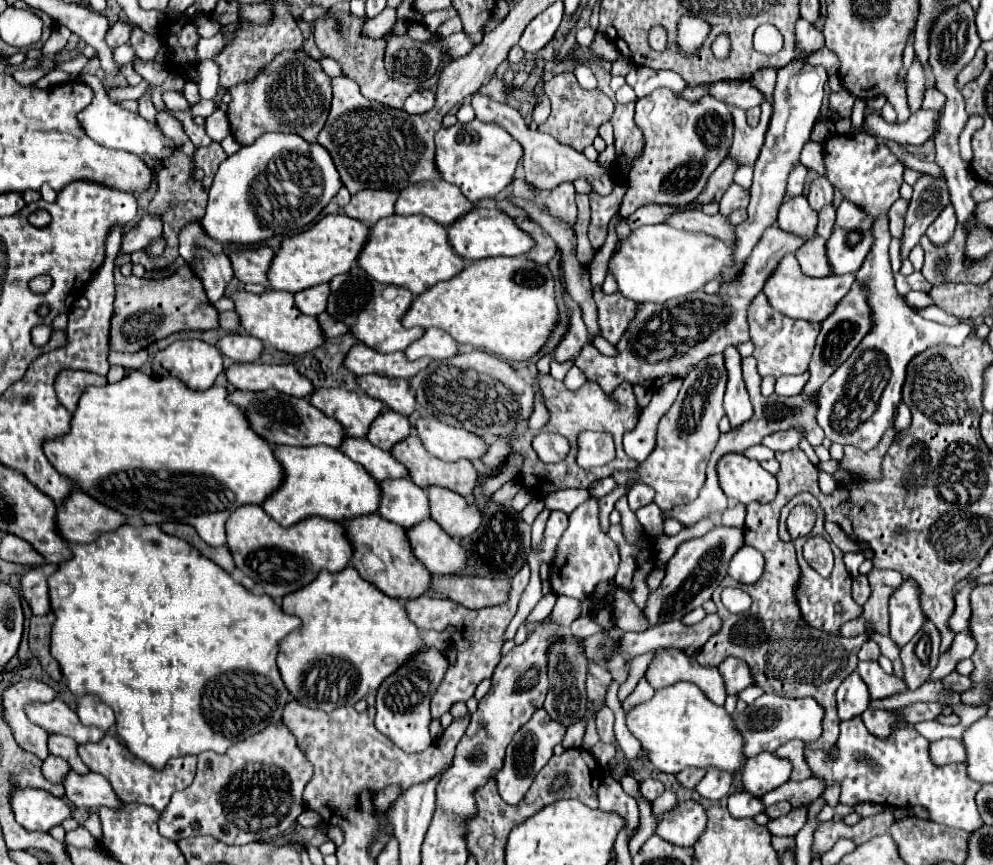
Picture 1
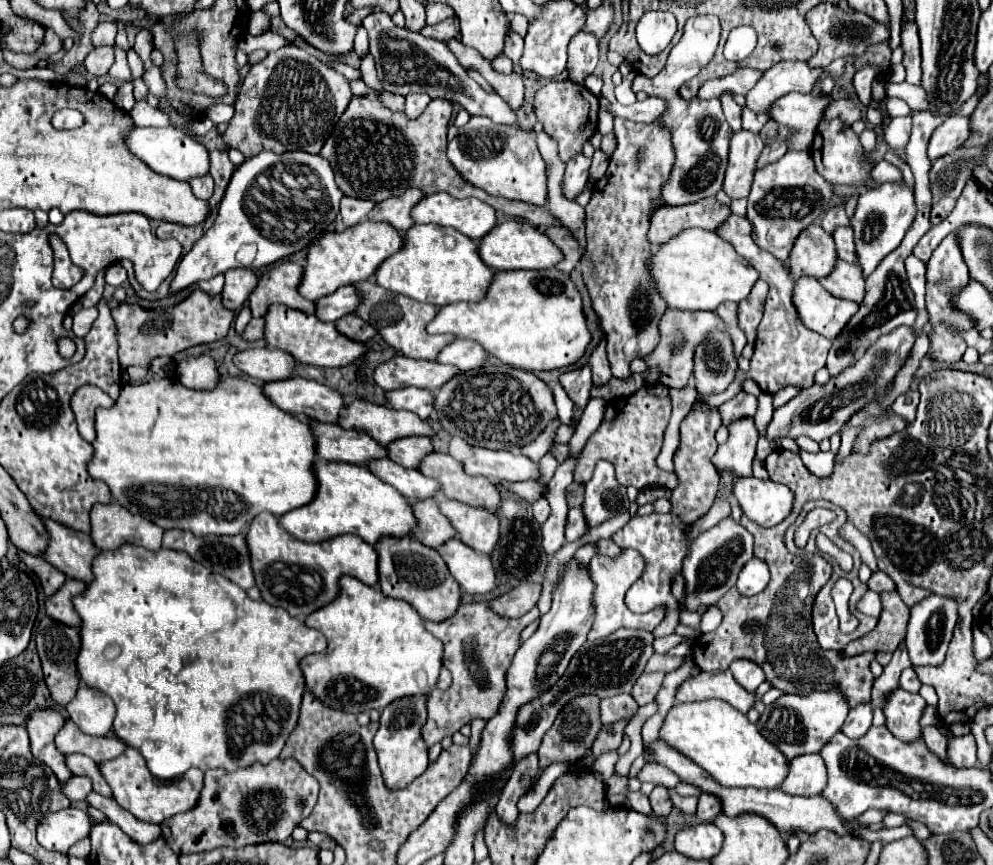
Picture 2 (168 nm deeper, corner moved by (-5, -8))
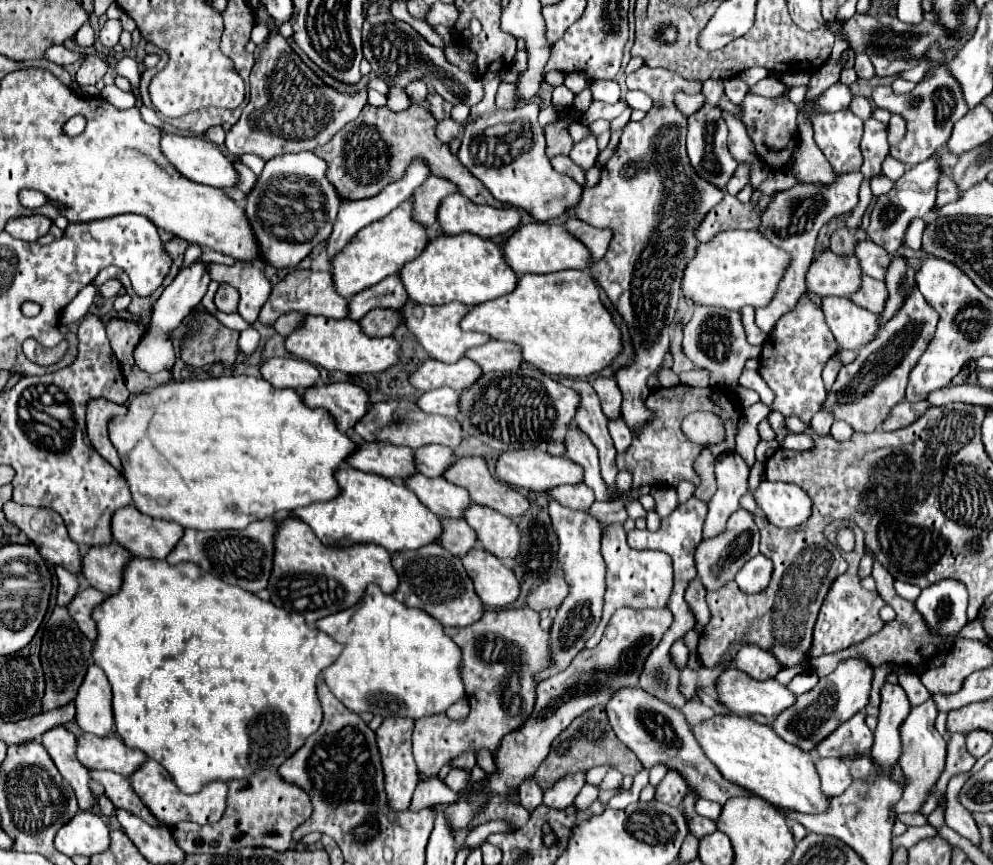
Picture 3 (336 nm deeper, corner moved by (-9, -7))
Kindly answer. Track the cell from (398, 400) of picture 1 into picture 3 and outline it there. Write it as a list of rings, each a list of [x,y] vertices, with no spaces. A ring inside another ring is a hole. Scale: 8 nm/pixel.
[[[440,387],[434,391],[426,391],[418,399],[418,407],[426,413],[458,417],[458,395],[460,393],[454,391],[452,387]]]

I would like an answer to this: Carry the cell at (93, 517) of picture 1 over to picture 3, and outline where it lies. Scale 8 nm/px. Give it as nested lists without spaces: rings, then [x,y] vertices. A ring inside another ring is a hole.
[[[134,505],[118,509],[112,517],[112,535],[134,557],[166,559],[178,539],[182,539],[182,527],[164,519],[142,515]]]

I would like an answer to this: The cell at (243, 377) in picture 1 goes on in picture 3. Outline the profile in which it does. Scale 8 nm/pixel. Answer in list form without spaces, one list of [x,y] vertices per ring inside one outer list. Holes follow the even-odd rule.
[[[328,383],[314,385],[304,395],[304,403],[312,409],[324,407],[336,419],[340,431],[348,431],[356,425],[370,407],[368,393],[356,383]]]

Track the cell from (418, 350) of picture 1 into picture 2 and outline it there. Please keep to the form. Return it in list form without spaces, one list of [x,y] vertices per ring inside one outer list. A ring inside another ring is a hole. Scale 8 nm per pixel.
[[[456,338],[446,348],[442,348],[442,352],[436,358],[436,362],[452,364],[458,370],[478,368],[484,364],[484,360],[486,360],[486,352],[482,350],[480,344],[472,340],[460,340],[460,338]]]

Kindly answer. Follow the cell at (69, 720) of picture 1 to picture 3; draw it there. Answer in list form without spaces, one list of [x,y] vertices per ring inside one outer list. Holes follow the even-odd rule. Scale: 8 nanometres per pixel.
[[[84,733],[78,737],[78,761],[96,771],[114,771],[130,777],[148,759],[142,751],[130,749],[120,737],[94,737]]]

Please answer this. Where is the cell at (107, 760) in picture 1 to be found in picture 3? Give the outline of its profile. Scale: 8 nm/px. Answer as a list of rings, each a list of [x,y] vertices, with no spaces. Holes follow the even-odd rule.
[[[148,759],[136,773],[132,773],[130,783],[146,807],[154,813],[154,817],[166,825],[176,825],[180,821],[194,821],[200,825],[216,823],[222,817],[222,811],[226,811],[226,783],[210,783],[200,793],[186,795],[178,791],[174,779],[170,779],[168,771],[164,771],[164,767],[154,759]]]

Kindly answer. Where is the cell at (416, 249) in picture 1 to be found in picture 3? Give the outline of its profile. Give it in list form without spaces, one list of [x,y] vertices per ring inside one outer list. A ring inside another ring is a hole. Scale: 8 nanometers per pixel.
[[[442,235],[428,243],[426,251],[400,269],[402,283],[414,303],[420,305],[446,305],[460,301],[468,307],[498,299],[518,283],[518,275],[504,261],[502,249],[478,235]]]

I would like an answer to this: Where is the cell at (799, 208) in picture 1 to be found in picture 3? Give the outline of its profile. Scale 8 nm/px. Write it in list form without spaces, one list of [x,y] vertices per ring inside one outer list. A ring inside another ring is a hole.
[[[824,251],[812,261],[806,273],[808,291],[818,295],[848,297],[862,285],[862,269],[856,257],[838,257]]]

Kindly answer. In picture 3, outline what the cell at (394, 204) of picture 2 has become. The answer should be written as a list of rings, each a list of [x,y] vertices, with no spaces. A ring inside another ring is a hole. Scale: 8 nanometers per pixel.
[[[430,175],[416,191],[414,191],[414,219],[422,225],[430,238],[436,237],[439,225],[437,222],[438,207],[444,197],[456,193],[456,183],[450,183],[448,179]]]

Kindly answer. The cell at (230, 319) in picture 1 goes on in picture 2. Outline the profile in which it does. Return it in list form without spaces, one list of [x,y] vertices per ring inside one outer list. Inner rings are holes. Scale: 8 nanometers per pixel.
[[[252,318],[252,322],[242,332],[242,338],[248,342],[254,342],[262,338],[262,330],[264,330],[264,318]]]

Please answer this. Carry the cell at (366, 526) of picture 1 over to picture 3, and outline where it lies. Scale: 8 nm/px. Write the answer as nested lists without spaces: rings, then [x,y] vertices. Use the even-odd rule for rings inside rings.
[[[430,543],[420,551],[394,553],[392,565],[400,577],[400,587],[394,593],[398,601],[430,613],[444,627],[468,627],[482,619],[486,609],[474,591],[472,579],[462,567],[460,557],[450,555],[442,545]]]

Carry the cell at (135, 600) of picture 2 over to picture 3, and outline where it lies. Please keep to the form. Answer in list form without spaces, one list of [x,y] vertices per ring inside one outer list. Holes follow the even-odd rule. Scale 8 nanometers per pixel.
[[[134,557],[124,569],[124,583],[120,591],[108,597],[100,607],[96,607],[94,619],[98,625],[98,639],[92,655],[94,655],[94,661],[104,669],[114,689],[112,713],[114,713],[117,734],[128,747],[144,751],[150,759],[166,767],[166,771],[172,775],[172,779],[184,793],[198,793],[206,783],[214,783],[214,781],[246,779],[258,769],[278,769],[322,725],[324,713],[316,695],[316,681],[318,681],[318,675],[336,661],[338,653],[342,651],[342,645],[338,645],[324,631],[316,627],[308,627],[302,615],[288,613],[276,607],[272,601],[262,601],[258,595],[244,591],[242,587],[228,585],[222,579],[216,579],[212,573],[203,572],[194,563],[168,565],[166,561],[150,561],[150,559]]]

